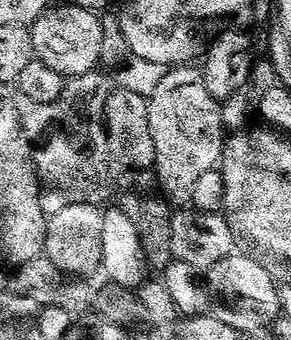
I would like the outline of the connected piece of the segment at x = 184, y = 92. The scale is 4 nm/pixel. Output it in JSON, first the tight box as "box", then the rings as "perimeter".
{"box":[147,65,224,209],"perimeter":[[[174,65],[164,71],[156,89],[152,89],[147,111],[155,146],[152,171],[158,174],[156,186],[168,204],[181,209],[190,203],[192,188],[200,176],[219,166],[224,142],[222,103],[208,93],[197,66]]]}

